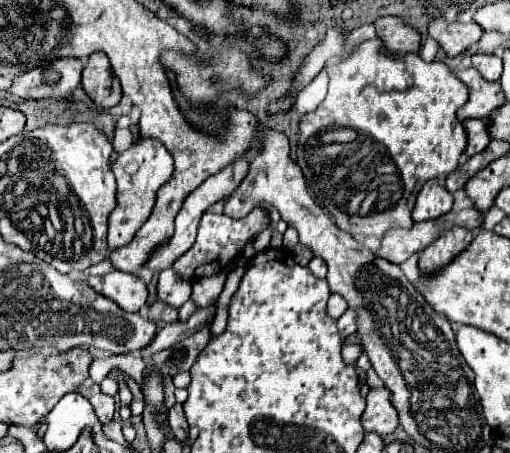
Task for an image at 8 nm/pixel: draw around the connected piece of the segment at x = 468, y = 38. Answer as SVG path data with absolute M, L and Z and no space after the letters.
M435 18L429 24L429 36L439 42L439 46L449 58L455 58L467 52L483 36L483 28L477 22L469 22L469 24L451 22L449 24L445 18Z

